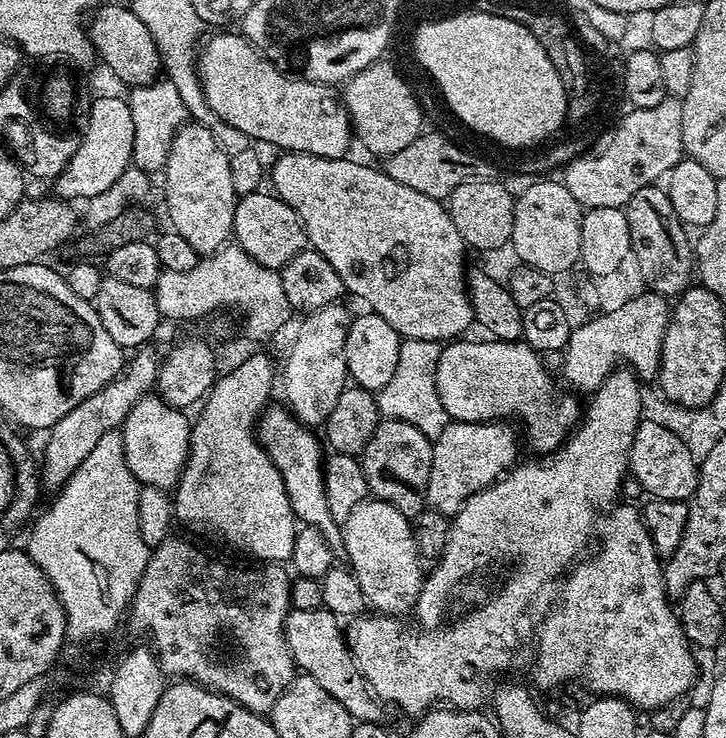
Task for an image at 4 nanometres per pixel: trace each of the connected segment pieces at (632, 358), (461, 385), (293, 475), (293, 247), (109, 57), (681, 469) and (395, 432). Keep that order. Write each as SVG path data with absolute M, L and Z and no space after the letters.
M640 290L633 300L598 315L577 323L568 336L568 347L563 349L564 376L573 384L571 387L577 393L594 393L602 386L604 379L623 364L631 368L641 381L655 381L660 370L662 342L672 317L669 297Z
M457 338L440 349L436 389L448 417L475 424L521 420L528 444L536 451L533 453L547 454L561 448L582 419L582 404L571 391L563 392L552 381L540 361L541 353L526 342L468 339Z
M287 407L264 408L258 421L258 439L261 447L282 474L286 494L290 498L292 513L296 515L301 525L316 528L326 538L333 550L339 549L342 544L342 528L330 514L330 506L326 506L326 490L324 489L324 461L320 456L321 441L311 427L300 423Z
M257 190L237 199L232 236L243 252L254 258L254 262L273 270L284 268L290 258L306 248L304 227L298 214L293 208L286 206L286 202L282 202L279 196L268 190Z
M101 3L90 16L90 35L96 55L106 66L110 66L113 77L132 88L154 84L161 79L160 57L162 51L151 37L150 30L142 24L131 7L120 4Z
M641 419L630 446L628 467L631 479L636 479L649 492L649 497L688 502L696 493L700 477L697 457L692 455L687 443L682 442L678 434L655 422Z
M381 419L370 442L366 442L359 462L364 468L368 491L375 499L390 502L394 510L415 518L425 511L426 486L430 482L430 458L432 441L422 430L410 426L410 422Z

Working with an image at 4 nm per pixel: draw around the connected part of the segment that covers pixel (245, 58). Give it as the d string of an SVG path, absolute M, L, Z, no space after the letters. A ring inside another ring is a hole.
M220 30L217 36L212 36L203 41L202 47L198 52L198 69L200 75L201 88L205 92L206 102L210 104L210 109L214 110L215 114L218 114L218 118L224 119L231 127L242 130L243 134L249 136L250 140L256 141L261 140L262 142L270 142L278 146L284 152L305 152L311 156L321 156L322 158L334 158L339 160L341 158L347 157L348 152L348 143L353 143L354 133L352 130L352 121L348 119L348 112L344 108L341 97L336 96L331 87L326 84L320 84L317 80L306 80L303 78L297 78L295 75L287 74L288 76L283 76L274 65L271 64L268 60L263 60L259 56L257 45L253 44L247 36L243 34L237 34L228 32L232 30Z

